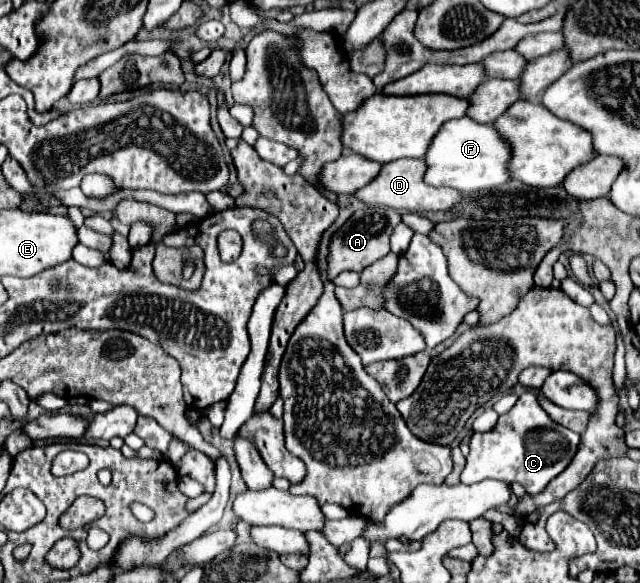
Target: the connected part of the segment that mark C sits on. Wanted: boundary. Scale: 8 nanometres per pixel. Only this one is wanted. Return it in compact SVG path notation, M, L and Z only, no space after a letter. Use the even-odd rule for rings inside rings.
M526 391L520 395L516 405L500 415L496 427L490 433L474 433L470 439L470 455L466 457L466 467L462 471L462 483L476 483L484 479L500 479L506 483L522 483L526 493L536 495L540 493L556 475L560 475L568 463L572 461L576 447L580 443L580 435L566 429L558 427L546 411L538 405L536 395L532 391ZM556 427L558 431L550 431ZM528 433L534 433L532 439L528 439Z

